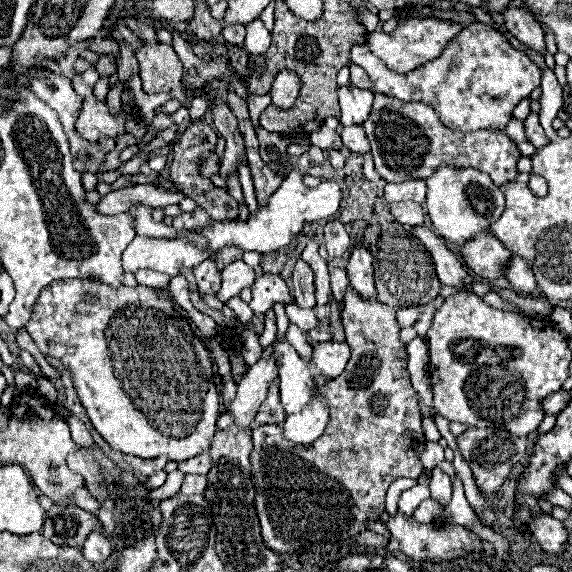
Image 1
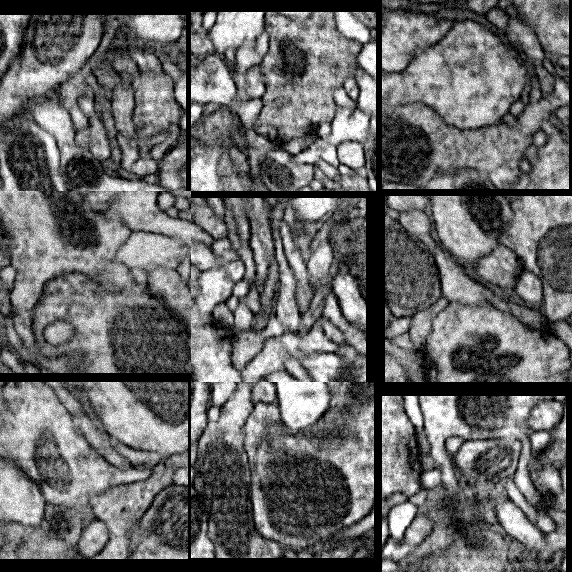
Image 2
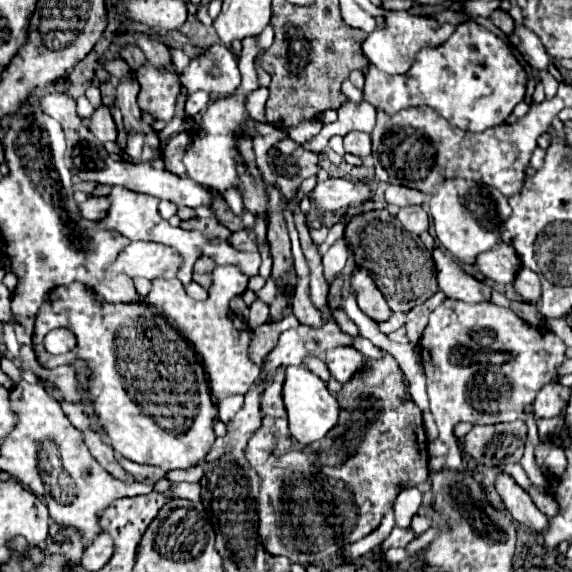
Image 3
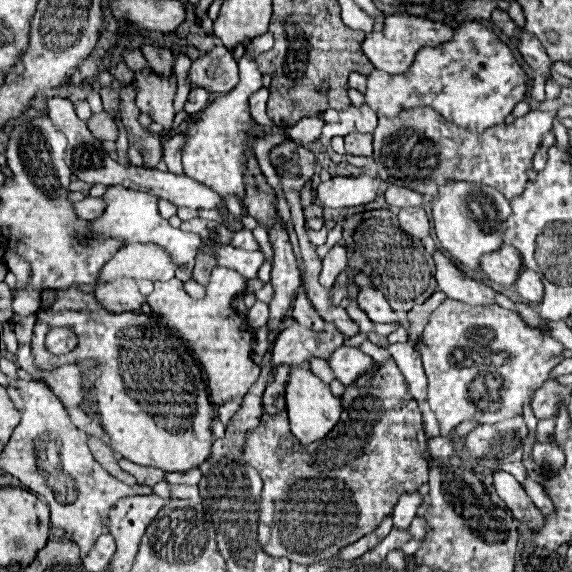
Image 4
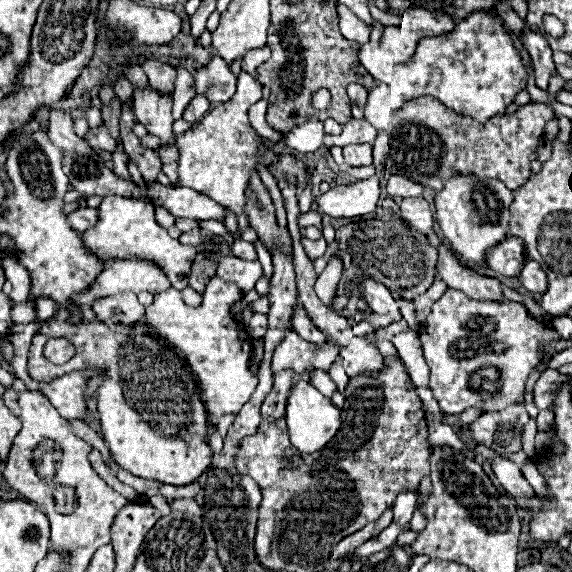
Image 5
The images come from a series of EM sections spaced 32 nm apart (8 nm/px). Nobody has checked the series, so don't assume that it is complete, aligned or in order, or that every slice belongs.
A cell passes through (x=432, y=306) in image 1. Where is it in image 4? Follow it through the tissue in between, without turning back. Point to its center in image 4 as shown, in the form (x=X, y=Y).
(x=419, y=316)

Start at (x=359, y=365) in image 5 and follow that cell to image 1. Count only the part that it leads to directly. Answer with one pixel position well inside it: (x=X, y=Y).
(x=329, y=358)

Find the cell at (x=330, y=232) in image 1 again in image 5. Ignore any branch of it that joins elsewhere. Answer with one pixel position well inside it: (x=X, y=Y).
(x=327, y=284)

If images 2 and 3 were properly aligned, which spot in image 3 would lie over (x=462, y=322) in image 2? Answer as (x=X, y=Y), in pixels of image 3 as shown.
(x=459, y=317)

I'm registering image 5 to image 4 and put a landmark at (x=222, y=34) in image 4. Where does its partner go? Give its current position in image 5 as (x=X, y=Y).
(x=220, y=44)

